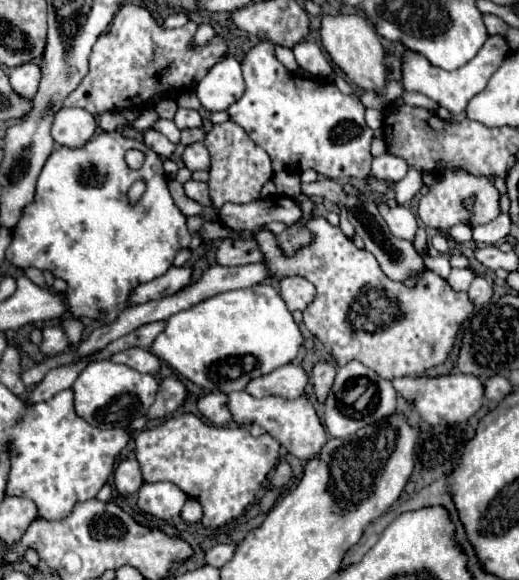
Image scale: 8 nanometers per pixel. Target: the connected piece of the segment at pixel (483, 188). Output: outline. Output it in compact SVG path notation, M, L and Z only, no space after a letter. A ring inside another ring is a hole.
M443 170L443 180L429 186L429 192L421 198L419 218L423 220L425 226L437 228L441 232L449 232L449 228L455 224L479 226L479 224L487 224L499 216L499 198L501 198L499 190L487 178L473 178L459 170ZM465 198L475 198L471 212L463 208Z

